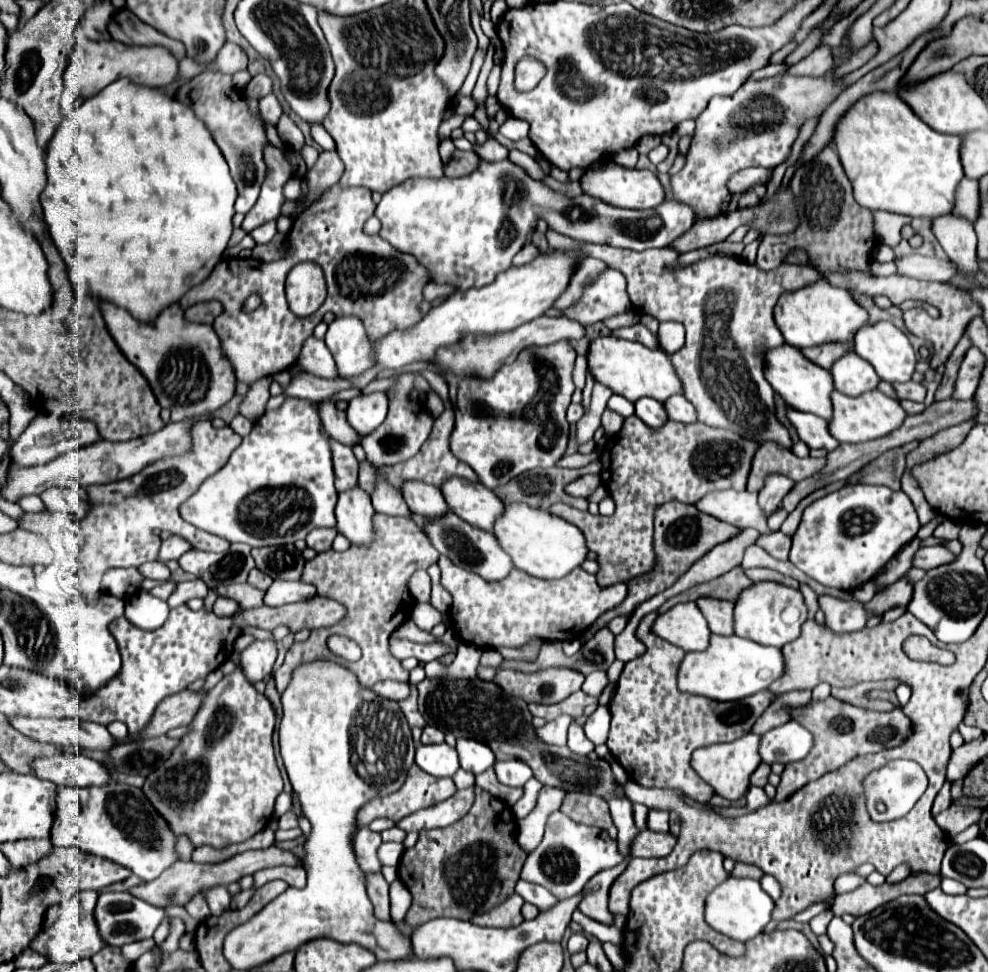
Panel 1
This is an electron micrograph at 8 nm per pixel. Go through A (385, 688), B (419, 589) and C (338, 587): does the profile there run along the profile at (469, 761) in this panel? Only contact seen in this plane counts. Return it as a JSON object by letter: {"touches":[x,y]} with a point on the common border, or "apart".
{"A":"apart","B":"apart","C":"apart"}

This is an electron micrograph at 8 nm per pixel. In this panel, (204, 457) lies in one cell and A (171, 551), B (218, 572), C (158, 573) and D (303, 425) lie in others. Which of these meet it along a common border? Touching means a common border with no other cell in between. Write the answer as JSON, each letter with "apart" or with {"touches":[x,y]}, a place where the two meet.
{"A":{"touches":[184,538]},"B":{"touches":[212,551]},"C":{"touches":[146,561]},"D":{"touches":[197,490]}}

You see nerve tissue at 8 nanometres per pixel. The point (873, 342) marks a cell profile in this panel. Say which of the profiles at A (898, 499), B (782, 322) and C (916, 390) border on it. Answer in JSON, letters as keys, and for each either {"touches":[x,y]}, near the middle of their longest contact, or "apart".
{"A":"apart","B":{"touches":[857,330]},"C":{"touches":[901,382]}}

